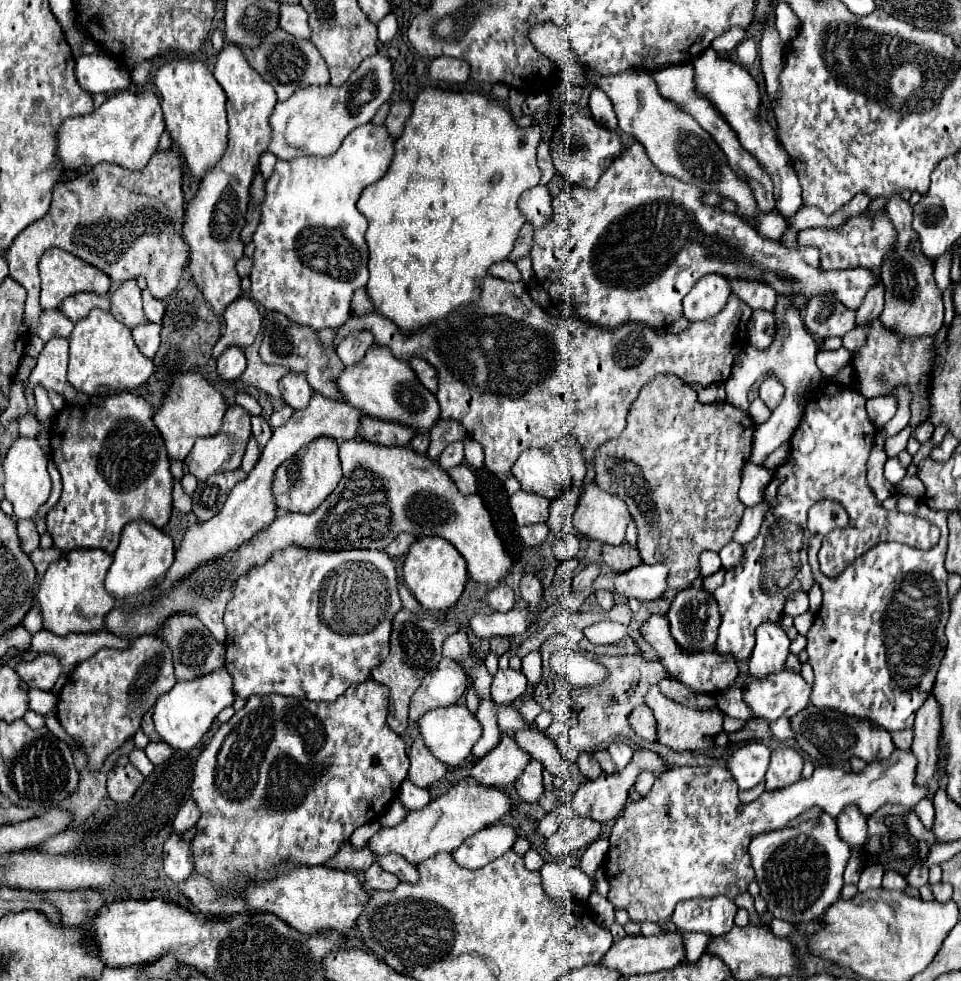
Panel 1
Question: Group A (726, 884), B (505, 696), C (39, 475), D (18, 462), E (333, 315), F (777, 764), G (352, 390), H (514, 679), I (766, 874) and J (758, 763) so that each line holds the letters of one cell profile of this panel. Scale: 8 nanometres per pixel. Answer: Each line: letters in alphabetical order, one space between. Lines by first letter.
A
B H
C D
E
F
G
I
J

